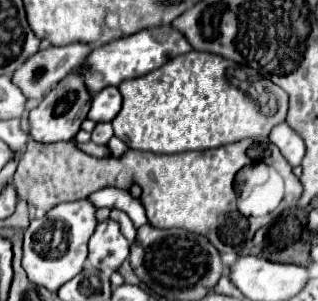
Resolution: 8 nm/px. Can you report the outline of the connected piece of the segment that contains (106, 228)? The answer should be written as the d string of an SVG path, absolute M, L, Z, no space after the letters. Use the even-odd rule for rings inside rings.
M105 219L95 227L95 233L89 239L89 265L103 269L119 269L121 263L129 257L129 241L119 231L119 223Z

